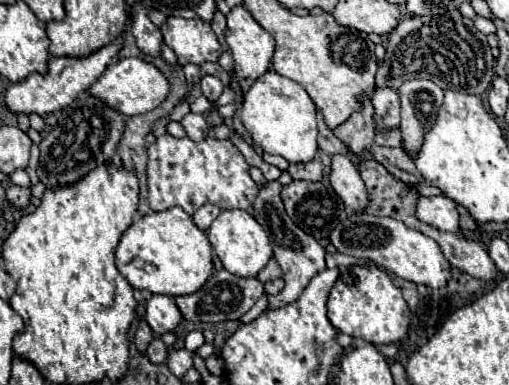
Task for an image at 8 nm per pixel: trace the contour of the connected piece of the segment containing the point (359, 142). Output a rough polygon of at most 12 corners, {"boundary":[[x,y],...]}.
{"boundary":[[372,105],[334,129],[350,155],[360,157],[374,143]]}

